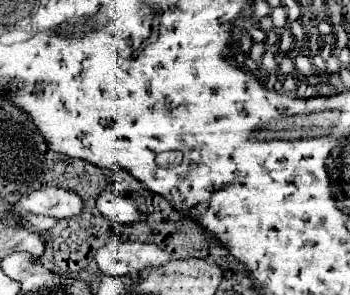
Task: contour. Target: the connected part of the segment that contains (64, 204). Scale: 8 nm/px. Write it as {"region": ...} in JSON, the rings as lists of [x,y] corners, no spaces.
{"region":[[[43,188],[23,196],[17,208],[27,210],[31,214],[45,214],[53,218],[73,218],[83,212],[83,198],[69,188]]]}

